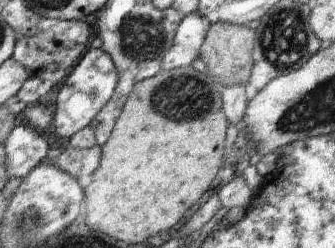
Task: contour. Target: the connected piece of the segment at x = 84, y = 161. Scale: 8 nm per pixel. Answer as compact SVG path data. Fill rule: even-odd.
M98 145L88 149L68 146L58 152L53 164L56 164L60 170L79 178L92 175L98 168L101 158L102 148Z

